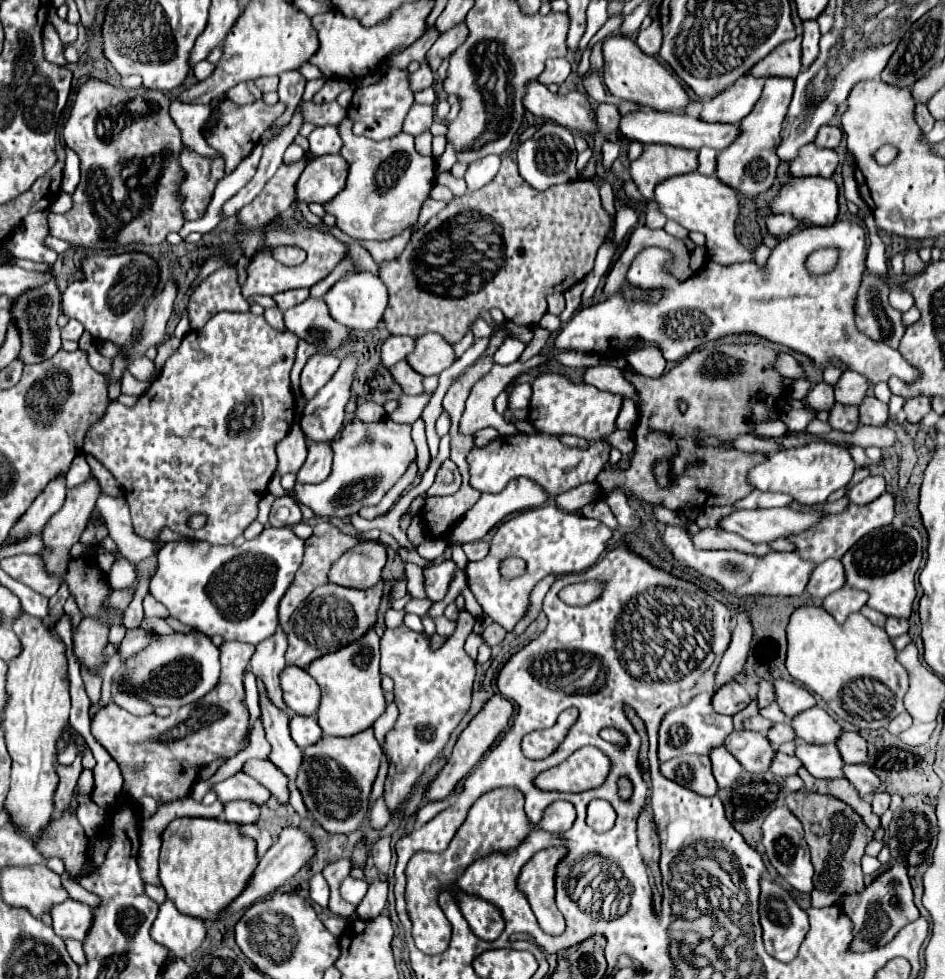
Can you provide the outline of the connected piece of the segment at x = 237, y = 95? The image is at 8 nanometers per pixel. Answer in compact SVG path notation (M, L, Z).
M238 84L236 88L228 90L228 100L232 100L236 106L246 106L254 102L254 96L248 92L246 84Z

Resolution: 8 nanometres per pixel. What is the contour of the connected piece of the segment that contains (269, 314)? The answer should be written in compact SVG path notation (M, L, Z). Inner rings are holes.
M266 308L264 310L264 318L270 326L276 326L278 330L284 330L284 320L282 320L282 312L278 308Z

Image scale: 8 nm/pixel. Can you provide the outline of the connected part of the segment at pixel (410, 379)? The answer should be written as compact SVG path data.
M406 360L396 362L396 366L390 366L388 370L404 394L420 394L422 392L422 376L416 370L412 370Z

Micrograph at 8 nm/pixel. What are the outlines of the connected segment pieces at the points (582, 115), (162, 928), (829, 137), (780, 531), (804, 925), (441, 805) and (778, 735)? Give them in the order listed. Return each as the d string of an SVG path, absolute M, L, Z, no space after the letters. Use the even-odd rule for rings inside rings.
M530 80L524 94L526 112L536 118L554 120L560 126L578 130L582 134L596 130L596 116L588 98L576 90L566 94L552 94L548 86L538 80Z
M166 900L158 910L150 934L156 942L164 944L172 952L172 956L186 958L200 948L206 936L206 922L178 912L174 902Z
M822 126L818 130L814 142L820 148L838 148L840 142L842 142L842 138L844 138L844 134L842 134L842 130L838 126Z
M790 508L738 510L720 518L718 526L750 542L772 542L814 526L820 516L822 512L794 512Z
M760 878L760 906L758 906L758 914L760 914L760 924L762 924L762 938L764 938L764 946L766 946L766 952L770 956L774 956L776 960L780 962L790 962L806 932L808 932L808 916L804 910L800 910L800 906L794 902L794 898L782 888L778 886L776 882L772 882L770 878Z
M447 799L428 802L417 811L417 821L421 824L425 824L434 818L436 814L445 810L449 805Z
M782 722L782 724L774 724L768 732L766 732L766 738L772 742L772 746L780 746L782 742L788 742L788 740L796 740L796 736L794 736L794 730L786 724L786 722Z

